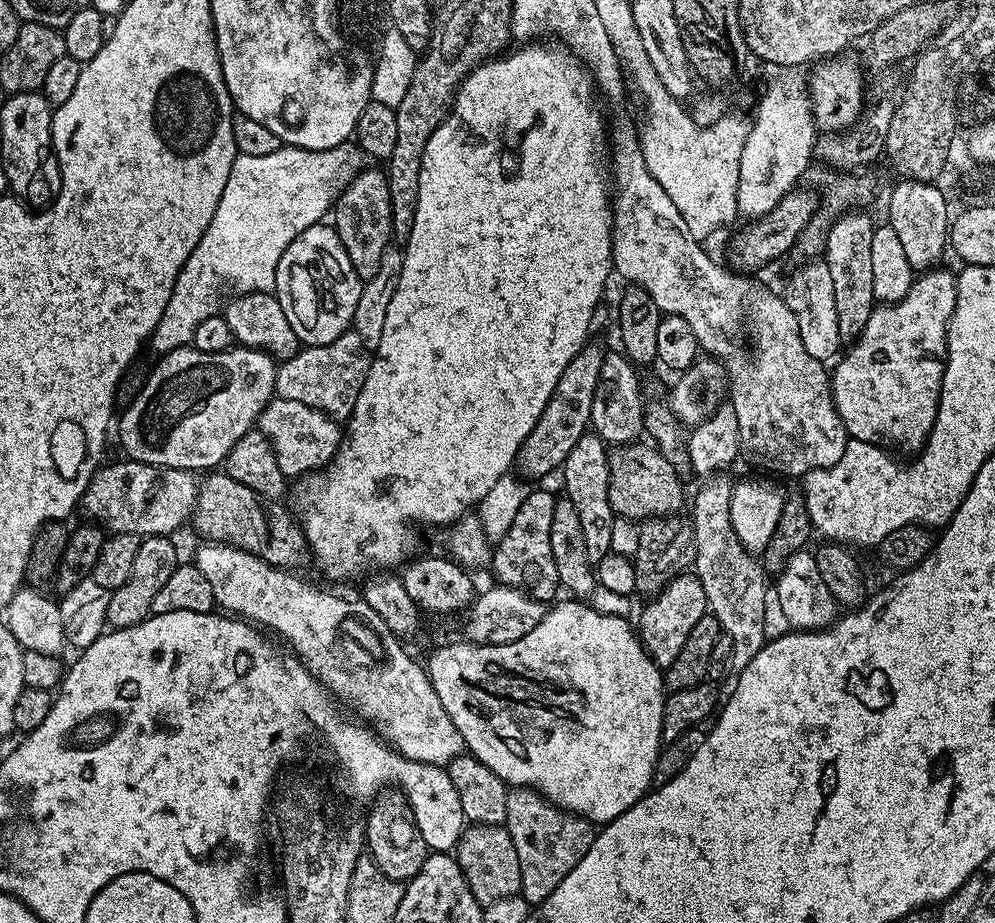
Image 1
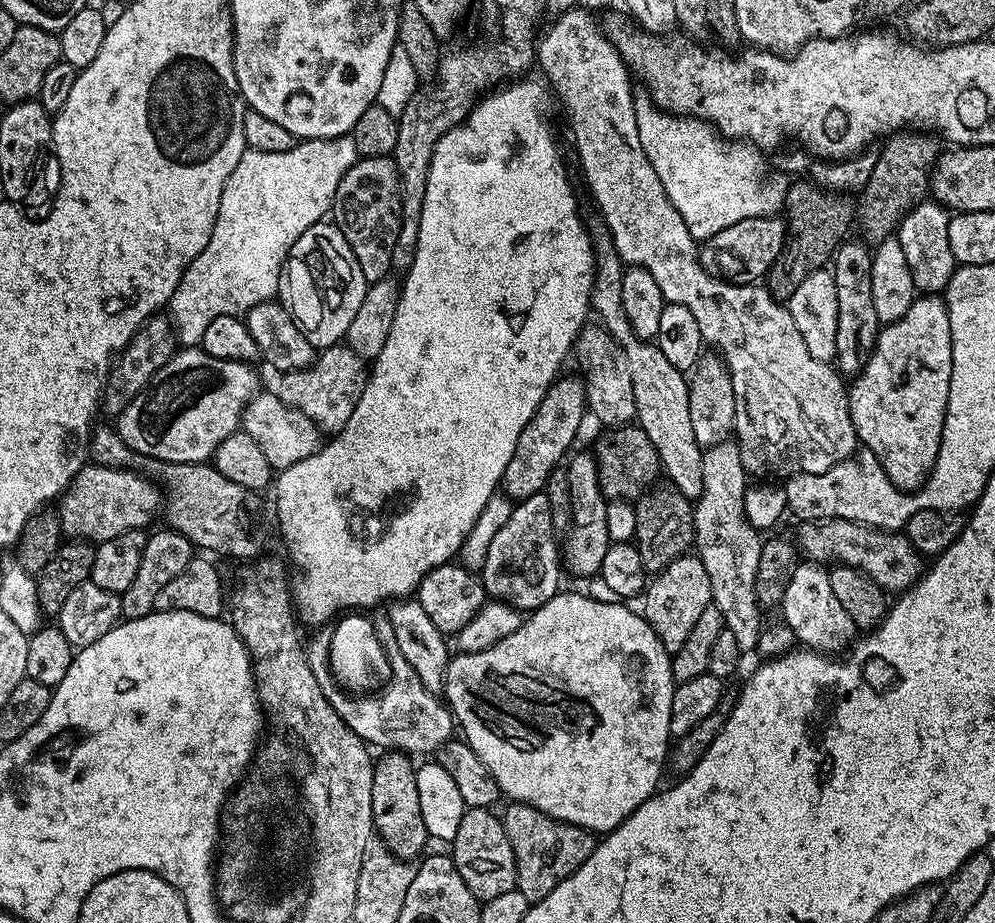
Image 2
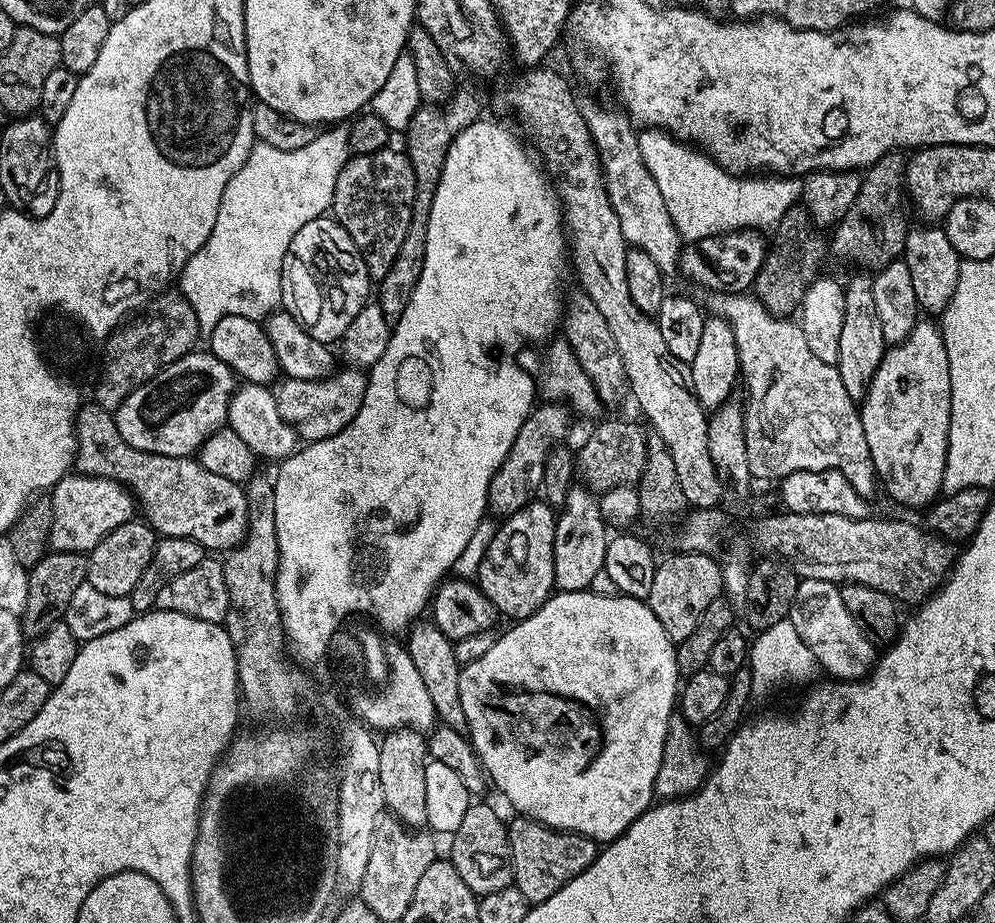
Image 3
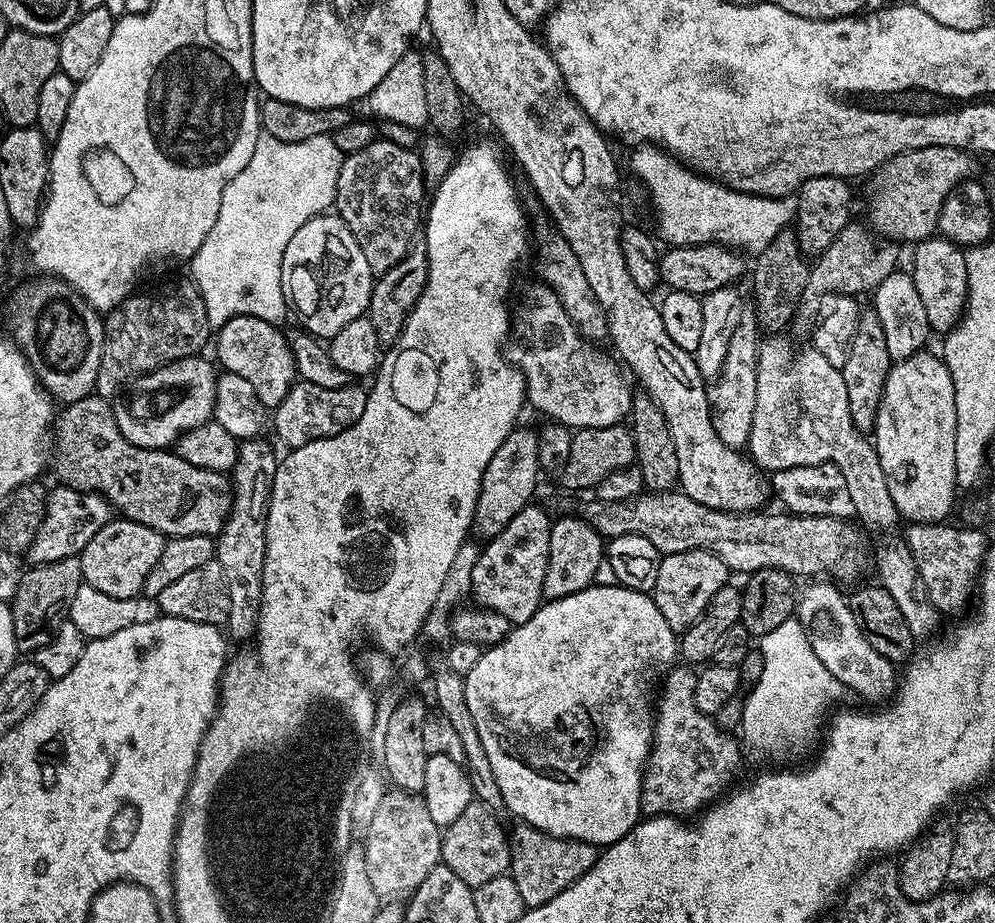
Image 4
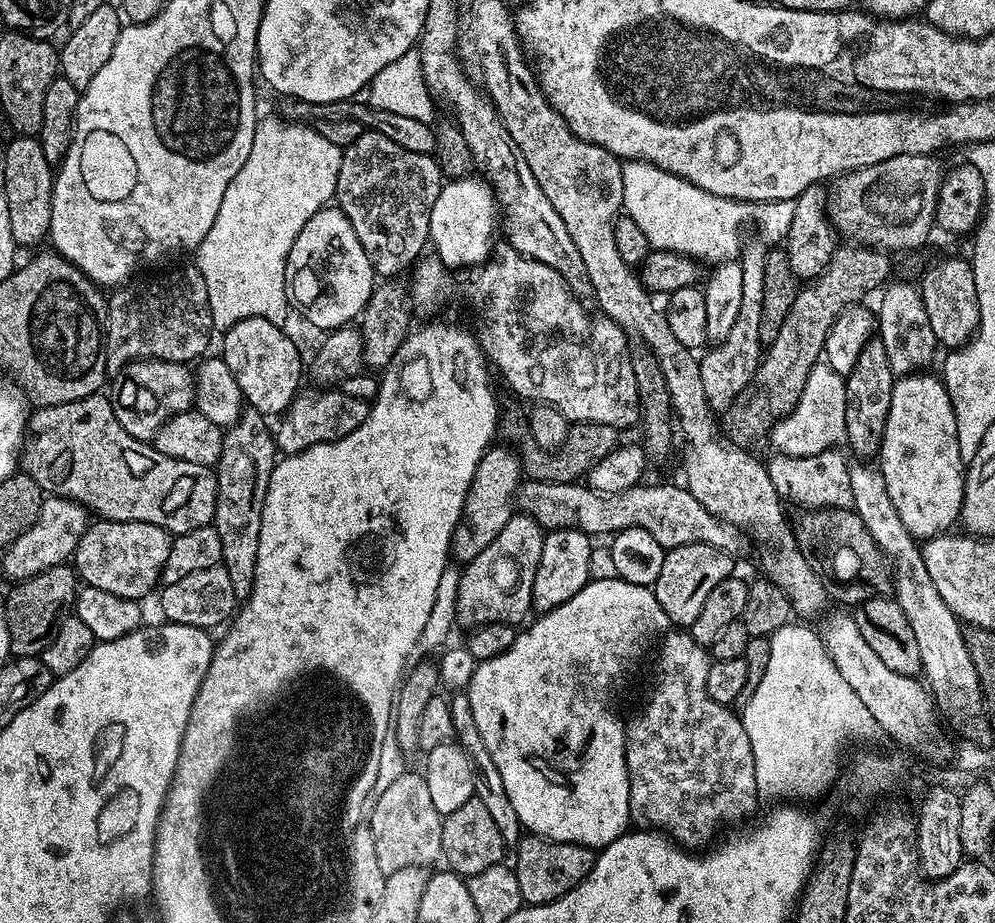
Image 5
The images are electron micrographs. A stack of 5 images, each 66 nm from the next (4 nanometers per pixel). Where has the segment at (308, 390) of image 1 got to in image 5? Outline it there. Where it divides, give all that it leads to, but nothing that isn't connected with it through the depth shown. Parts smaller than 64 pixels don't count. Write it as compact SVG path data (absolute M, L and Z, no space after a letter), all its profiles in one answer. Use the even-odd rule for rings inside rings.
M316 390L320 392L308 392L297 395L293 400L291 411L287 413L288 420L281 419L280 432L275 433L276 446L281 453L291 454L301 452L315 444L341 440L350 434L368 416L369 401L362 398L350 397L341 390Z

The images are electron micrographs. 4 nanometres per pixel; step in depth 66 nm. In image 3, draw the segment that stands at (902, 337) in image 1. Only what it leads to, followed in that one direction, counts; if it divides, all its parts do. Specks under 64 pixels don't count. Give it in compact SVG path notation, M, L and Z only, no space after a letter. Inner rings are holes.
M921 319L902 344L889 347L859 405L879 483L892 500L924 510L944 486L952 418L950 362L939 323Z

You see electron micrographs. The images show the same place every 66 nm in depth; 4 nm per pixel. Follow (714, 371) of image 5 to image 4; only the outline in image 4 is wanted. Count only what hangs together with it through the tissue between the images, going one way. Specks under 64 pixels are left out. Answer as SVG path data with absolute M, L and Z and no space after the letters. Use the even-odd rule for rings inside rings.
M746 312L741 316L738 327L734 330L719 376L707 389L714 432L724 445L737 450L743 449L748 443L750 426L753 424L754 406L757 405L759 341L760 329L755 313Z

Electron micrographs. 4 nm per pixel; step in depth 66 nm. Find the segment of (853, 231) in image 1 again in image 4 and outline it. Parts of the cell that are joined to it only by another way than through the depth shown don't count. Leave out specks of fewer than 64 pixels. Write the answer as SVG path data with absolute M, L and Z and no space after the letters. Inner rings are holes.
M868 306L861 311L850 350L842 369L846 382L846 398L850 398L850 418L858 431L868 434L875 429L878 406L882 402L882 390L893 366L890 350L886 350L886 334L882 334L882 322L878 322L875 308Z

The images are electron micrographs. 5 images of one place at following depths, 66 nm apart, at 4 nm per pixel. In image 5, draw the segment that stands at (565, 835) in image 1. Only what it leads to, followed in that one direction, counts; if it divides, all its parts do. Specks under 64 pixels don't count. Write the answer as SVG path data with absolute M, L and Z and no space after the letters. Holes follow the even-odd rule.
M525 835L516 854L514 871L518 878L518 890L522 890L524 904L549 904L574 890L588 877L596 864L597 853L581 844L545 840L543 836Z

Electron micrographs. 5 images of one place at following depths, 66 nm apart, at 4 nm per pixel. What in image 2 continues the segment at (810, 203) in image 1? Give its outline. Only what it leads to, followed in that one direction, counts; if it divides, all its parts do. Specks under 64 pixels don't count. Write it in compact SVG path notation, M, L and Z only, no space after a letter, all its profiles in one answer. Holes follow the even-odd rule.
M779 215L742 218L742 222L734 222L734 226L726 226L726 230L718 230L718 234L706 238L699 245L698 255L700 264L711 276L716 276L728 284L754 284L767 277L775 260L782 254L785 241L786 224Z

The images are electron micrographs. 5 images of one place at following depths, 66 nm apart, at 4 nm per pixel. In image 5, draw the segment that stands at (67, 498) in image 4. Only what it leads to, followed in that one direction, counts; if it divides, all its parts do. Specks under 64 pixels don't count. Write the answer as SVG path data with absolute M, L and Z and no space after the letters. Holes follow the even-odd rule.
M48 496L42 501L36 522L24 534L3 549L4 572L9 581L19 582L42 574L54 566L71 561L82 534L88 528L90 514L84 505L61 496Z

